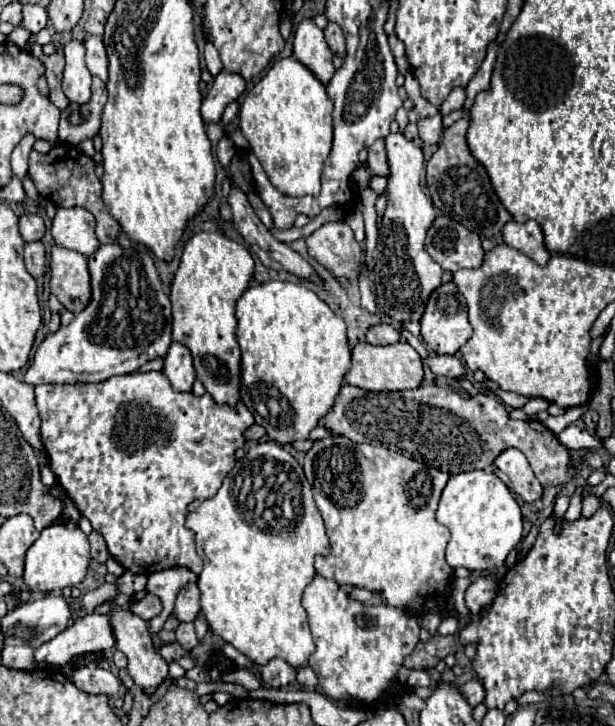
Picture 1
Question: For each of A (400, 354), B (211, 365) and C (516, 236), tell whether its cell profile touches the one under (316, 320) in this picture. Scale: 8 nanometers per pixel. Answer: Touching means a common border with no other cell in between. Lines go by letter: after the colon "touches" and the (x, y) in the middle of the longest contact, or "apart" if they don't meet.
A: touches (349, 368)
B: touches (238, 344)
C: apart

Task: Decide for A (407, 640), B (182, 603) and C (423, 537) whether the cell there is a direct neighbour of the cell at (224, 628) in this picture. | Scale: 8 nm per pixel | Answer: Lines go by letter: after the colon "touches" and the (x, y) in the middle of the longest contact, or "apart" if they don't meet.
A: touches (307, 619)
B: touches (199, 597)
C: touches (321, 517)

